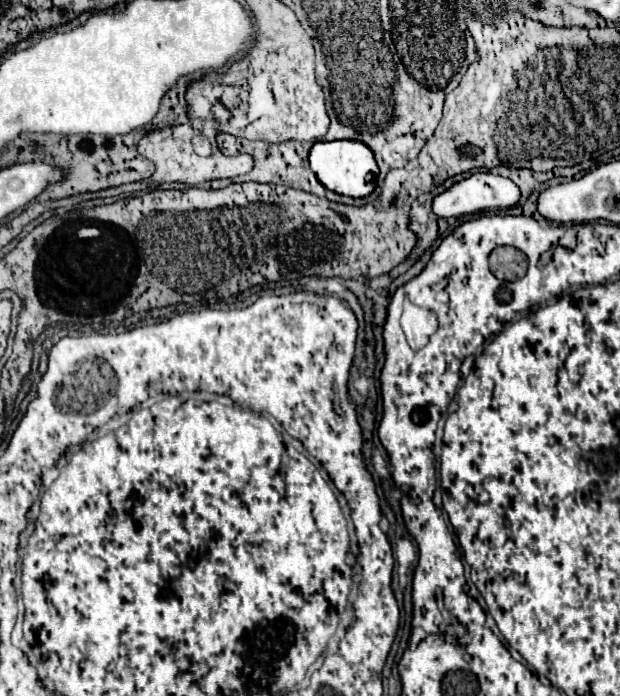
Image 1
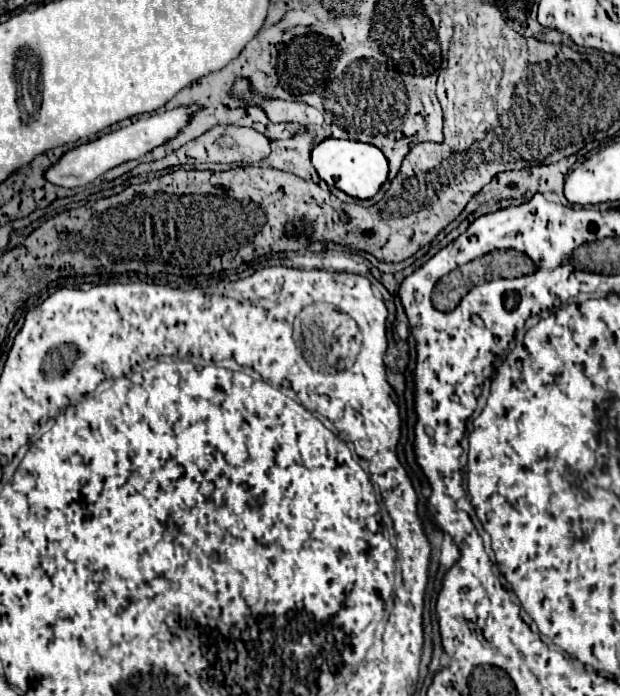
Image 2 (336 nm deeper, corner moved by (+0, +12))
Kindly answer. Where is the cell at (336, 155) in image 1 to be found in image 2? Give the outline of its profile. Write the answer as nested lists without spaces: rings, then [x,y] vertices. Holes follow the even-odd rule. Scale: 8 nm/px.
[[[332,138],[322,140],[312,148],[312,166],[328,186],[336,186],[348,196],[362,200],[376,196],[376,192],[380,190],[380,186],[386,182],[388,176],[386,156],[378,148],[372,148],[372,144],[354,140],[332,140]]]

